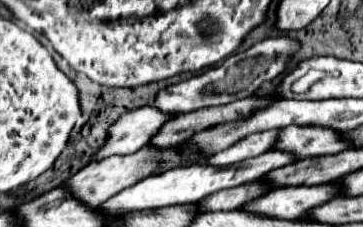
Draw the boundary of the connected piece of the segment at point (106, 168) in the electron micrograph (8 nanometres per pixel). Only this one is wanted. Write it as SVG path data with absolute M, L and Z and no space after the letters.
M143 146L139 152L129 154L129 156L111 156L105 158L103 162L91 162L87 166L83 166L81 170L77 170L75 174L71 174L61 188L69 190L71 196L75 196L77 200L85 202L87 206L99 206L101 202L105 202L107 198L111 198L113 194L117 194L119 190L137 184L139 180L147 178L151 172L155 170L167 170L167 168L177 168L177 166L185 166L185 164L195 164L201 162L201 156L197 152L185 150L185 152L175 152L171 148L153 148L153 146Z

